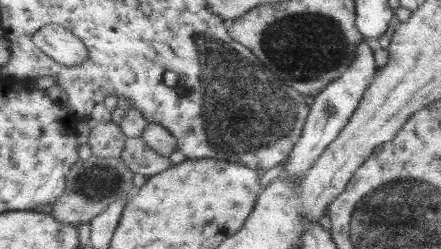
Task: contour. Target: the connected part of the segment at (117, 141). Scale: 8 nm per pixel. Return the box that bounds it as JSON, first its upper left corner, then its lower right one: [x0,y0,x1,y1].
[89,121,129,158]

